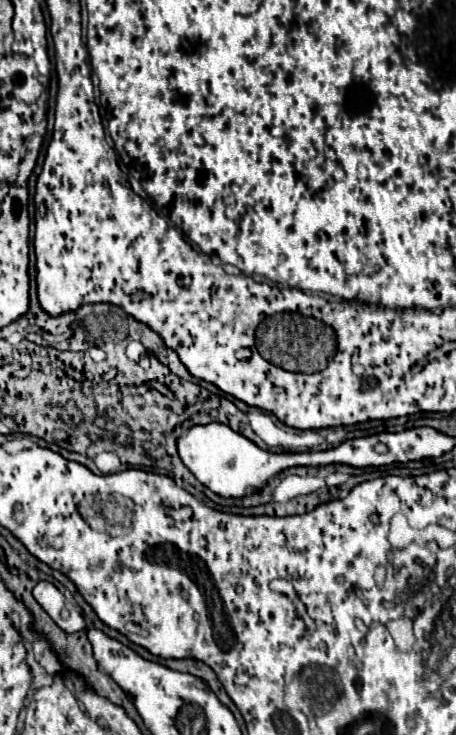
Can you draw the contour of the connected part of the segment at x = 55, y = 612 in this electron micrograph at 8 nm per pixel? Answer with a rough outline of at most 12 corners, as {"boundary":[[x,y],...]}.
{"boundary":[[52,583],[34,597],[52,621],[72,633],[88,627],[82,613]]}

